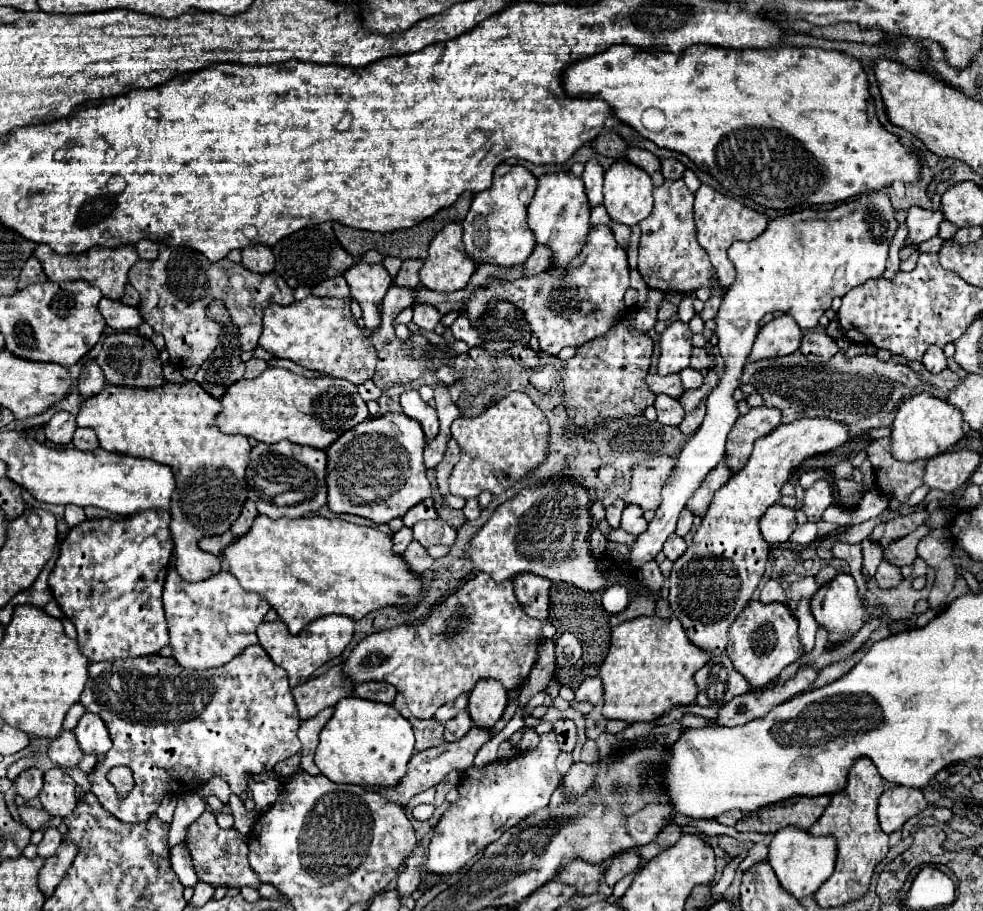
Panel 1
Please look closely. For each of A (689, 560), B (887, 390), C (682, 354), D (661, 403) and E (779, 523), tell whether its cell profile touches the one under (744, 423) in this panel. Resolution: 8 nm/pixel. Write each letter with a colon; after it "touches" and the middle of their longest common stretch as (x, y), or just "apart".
A: touches (752, 449)
B: touches (776, 408)
C: apart
D: apart
E: apart

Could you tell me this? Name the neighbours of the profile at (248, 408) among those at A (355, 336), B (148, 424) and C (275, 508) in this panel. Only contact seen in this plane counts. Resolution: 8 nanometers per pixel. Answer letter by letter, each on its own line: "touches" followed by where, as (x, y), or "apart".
A: touches (339, 378)
B: touches (219, 427)
C: touches (292, 442)

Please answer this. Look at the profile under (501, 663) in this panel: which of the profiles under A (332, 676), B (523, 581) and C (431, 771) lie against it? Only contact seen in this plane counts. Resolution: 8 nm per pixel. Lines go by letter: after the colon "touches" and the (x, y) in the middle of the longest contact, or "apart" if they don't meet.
A: touches (344, 676)
B: touches (521, 605)
C: apart

